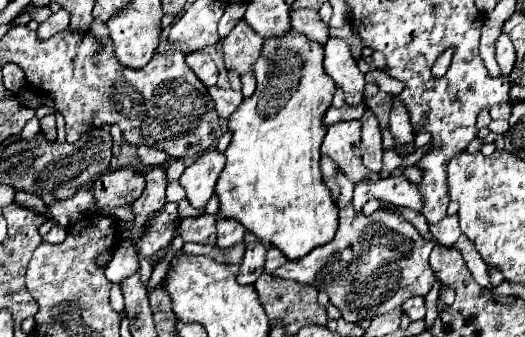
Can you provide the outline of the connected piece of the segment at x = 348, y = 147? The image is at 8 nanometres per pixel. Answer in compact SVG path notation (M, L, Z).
M360 120L332 124L322 142L322 154L330 156L352 184L362 178L380 180L380 174L370 172L360 160L360 126Z

